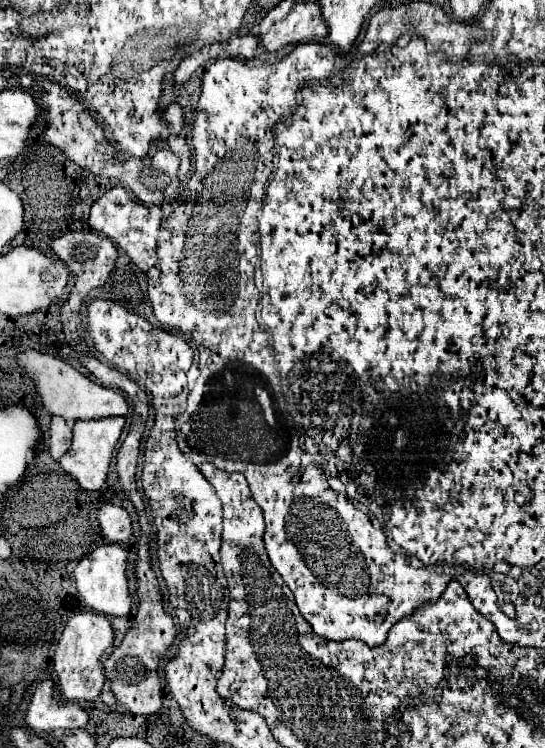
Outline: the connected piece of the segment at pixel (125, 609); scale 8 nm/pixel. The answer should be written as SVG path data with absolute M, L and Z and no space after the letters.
M104 544L94 548L88 556L84 556L74 570L76 586L86 602L86 606L94 612L102 612L106 616L126 616L132 608L132 598L128 592L126 578L126 550L120 544Z

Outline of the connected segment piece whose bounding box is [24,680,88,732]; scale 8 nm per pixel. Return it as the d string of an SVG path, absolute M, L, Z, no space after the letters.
M44 680L28 704L24 722L34 732L54 732L58 728L84 728L88 714L76 704L58 702L54 698L54 682Z

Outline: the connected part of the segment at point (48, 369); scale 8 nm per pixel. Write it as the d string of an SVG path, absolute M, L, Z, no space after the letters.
M24 350L18 352L14 358L18 358L16 362L22 366L22 374L32 378L36 394L48 414L64 416L66 420L94 420L106 416L124 416L128 412L128 404L120 392L92 382L90 378L86 378L76 368L72 368L70 364L56 356L42 354L36 350Z

